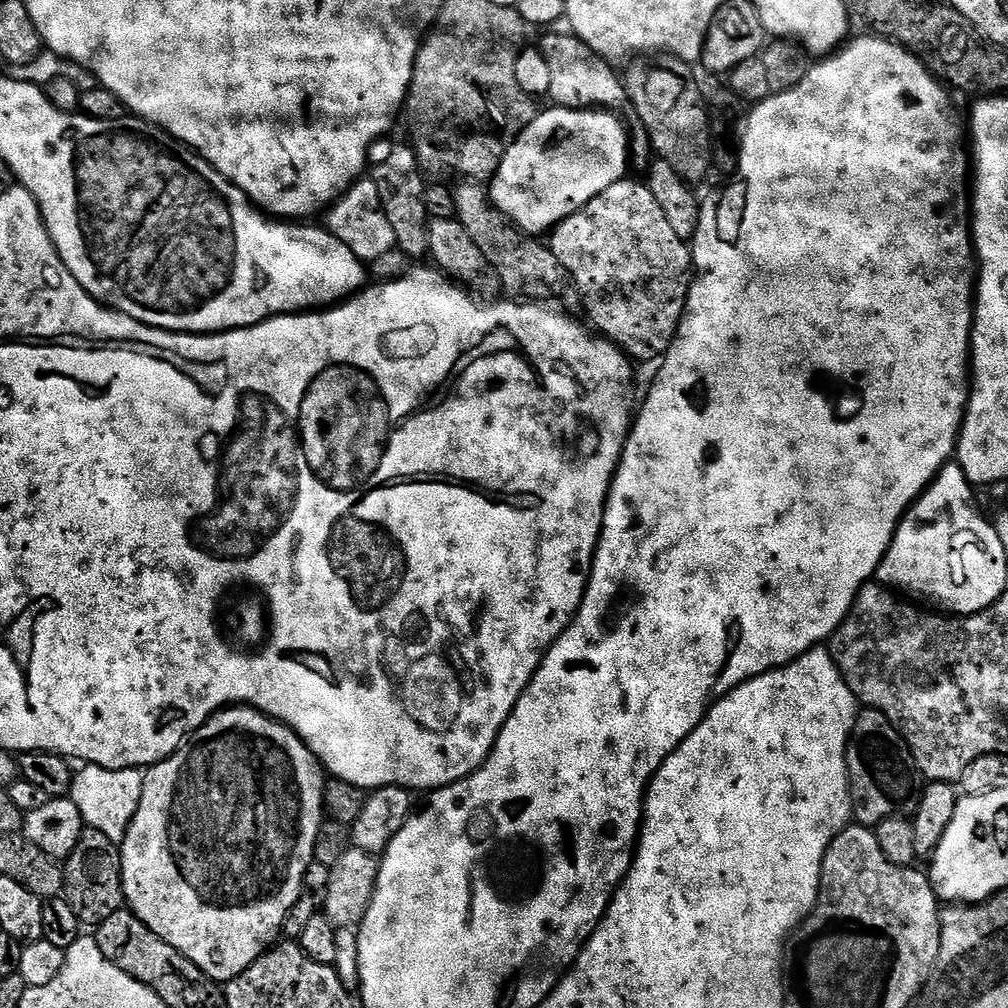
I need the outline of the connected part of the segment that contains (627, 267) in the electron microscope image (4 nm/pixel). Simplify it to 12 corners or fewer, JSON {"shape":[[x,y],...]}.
{"shape":[[614,182],[550,247],[633,361],[678,339],[694,252],[647,183]]}

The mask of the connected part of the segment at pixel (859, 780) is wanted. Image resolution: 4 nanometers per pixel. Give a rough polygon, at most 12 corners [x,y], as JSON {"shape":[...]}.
{"shape":[[864,710],[848,739],[857,824],[911,817],[924,793],[896,727]]}

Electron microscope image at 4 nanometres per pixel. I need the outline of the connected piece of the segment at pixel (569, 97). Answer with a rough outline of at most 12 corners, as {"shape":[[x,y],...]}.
{"shape":[[552,30],[538,44],[553,105],[620,110],[623,79],[586,42]]}

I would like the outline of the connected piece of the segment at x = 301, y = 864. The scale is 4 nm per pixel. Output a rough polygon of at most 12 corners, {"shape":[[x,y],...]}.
{"shape":[[222,708],[144,772],[127,907],[211,980],[277,943],[326,773]]}

